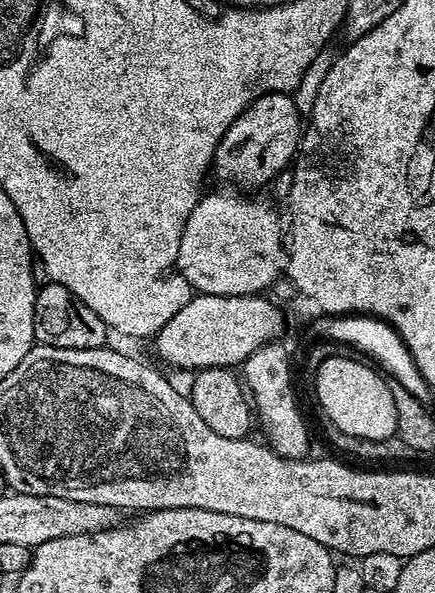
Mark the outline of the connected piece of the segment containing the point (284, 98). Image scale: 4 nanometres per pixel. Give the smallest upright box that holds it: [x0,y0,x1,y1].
[213,92,303,190]

